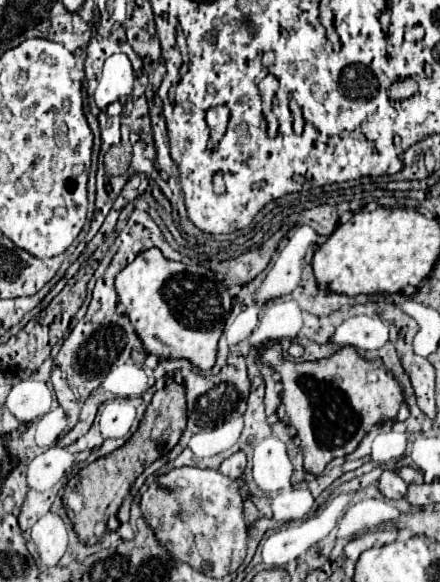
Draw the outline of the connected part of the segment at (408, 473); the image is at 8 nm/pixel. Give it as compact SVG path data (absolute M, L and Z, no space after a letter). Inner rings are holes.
M402 467L402 469L398 469L398 475L400 475L406 483L416 483L416 485L424 483L424 481L422 481L422 473L420 473L418 469L414 469L414 467Z

